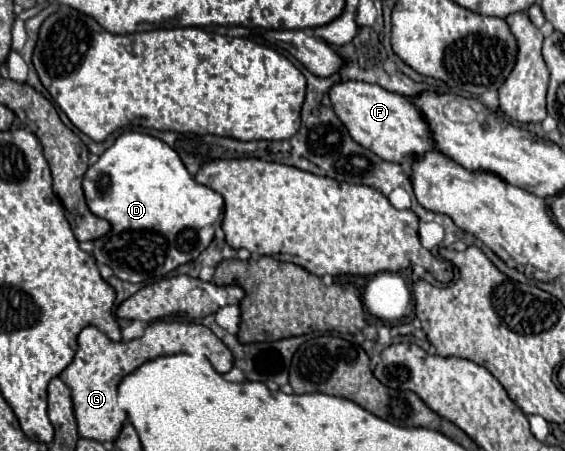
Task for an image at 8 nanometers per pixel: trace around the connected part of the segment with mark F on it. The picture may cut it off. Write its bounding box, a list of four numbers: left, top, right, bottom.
[329,80,435,164]

